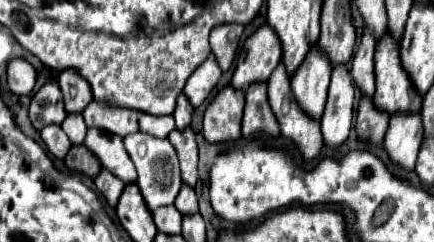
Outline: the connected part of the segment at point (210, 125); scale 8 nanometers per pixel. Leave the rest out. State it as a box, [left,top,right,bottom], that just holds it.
[204,86,244,144]

